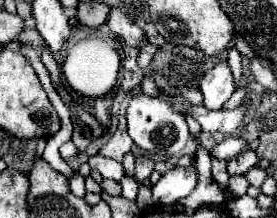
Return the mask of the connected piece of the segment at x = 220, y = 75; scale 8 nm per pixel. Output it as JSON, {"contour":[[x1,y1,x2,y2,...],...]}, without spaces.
{"contour":[[221,62,213,70,209,70,203,76,199,90,203,94,203,106,207,110,223,110,223,106,235,92,233,76,227,62]]}

